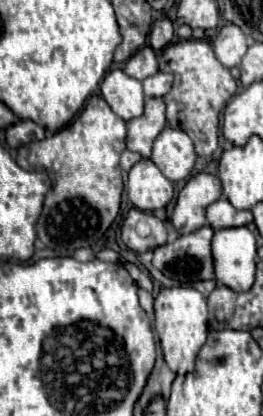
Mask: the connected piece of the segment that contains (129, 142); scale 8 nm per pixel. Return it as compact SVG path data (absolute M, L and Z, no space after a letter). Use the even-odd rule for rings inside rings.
M146 99L144 113L132 121L128 121L126 147L130 151L140 153L142 157L150 157L152 141L166 127L166 105L162 99Z

